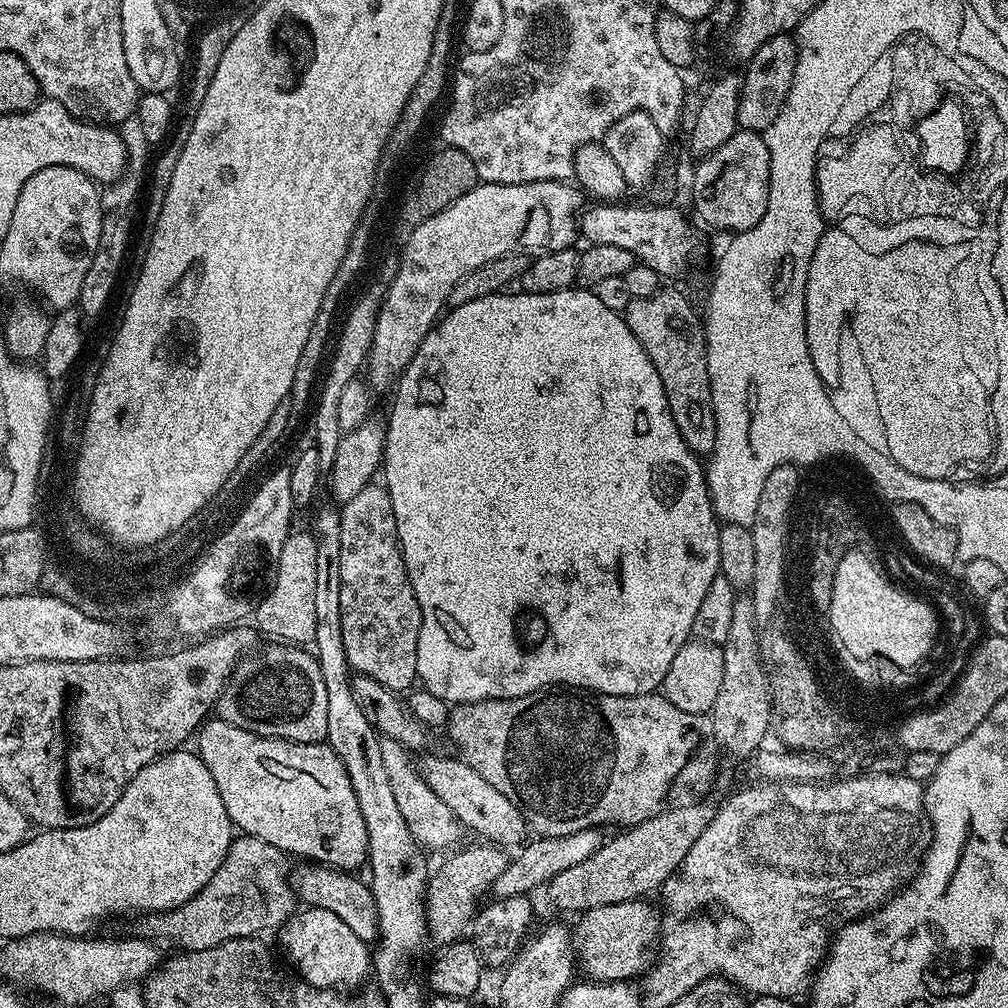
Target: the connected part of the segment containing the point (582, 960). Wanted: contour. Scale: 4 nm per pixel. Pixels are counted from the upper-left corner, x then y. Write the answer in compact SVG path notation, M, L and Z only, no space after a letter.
M647 899L614 902L614 906L598 906L579 913L577 920L580 921L572 932L574 960L589 981L597 984L631 981L648 971L662 931L661 913L657 909L655 912L648 903Z

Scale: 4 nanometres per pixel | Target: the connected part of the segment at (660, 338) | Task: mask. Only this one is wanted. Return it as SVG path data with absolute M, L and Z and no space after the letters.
M664 286L653 296L633 298L622 315L630 330L634 330L634 338L642 342L642 350L650 354L650 362L654 362L658 378L662 378L662 390L666 390L666 402L674 418L674 426L678 426L678 434L682 434L686 446L690 446L697 456L711 456L716 423L701 313L692 309L691 302L678 289Z

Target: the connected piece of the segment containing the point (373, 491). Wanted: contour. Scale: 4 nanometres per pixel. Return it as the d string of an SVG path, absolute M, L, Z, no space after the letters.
M376 482L367 484L354 494L354 498L343 501L339 514L342 526L342 562L338 562L342 574L342 646L346 648L349 669L374 678L374 682L386 686L391 692L403 693L403 688L411 689L411 684L415 685L418 680L416 667L422 610L400 553L398 526L394 522L394 506L387 487Z

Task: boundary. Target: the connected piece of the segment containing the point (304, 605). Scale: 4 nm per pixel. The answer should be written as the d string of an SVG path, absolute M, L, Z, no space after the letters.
M289 531L286 542L282 542L276 577L272 579L272 587L256 605L254 624L273 641L308 646L314 638L314 581L318 570L318 546L311 531L296 531Z

